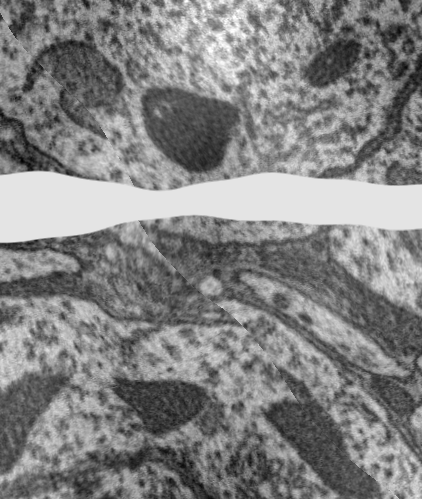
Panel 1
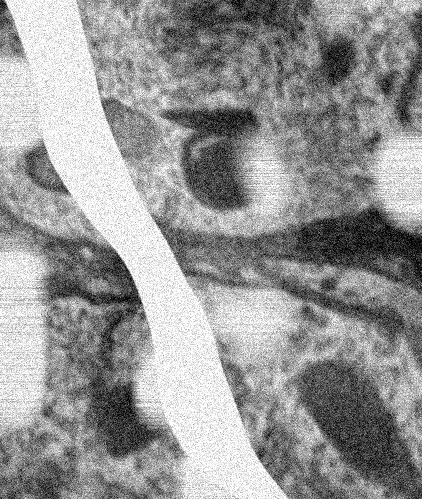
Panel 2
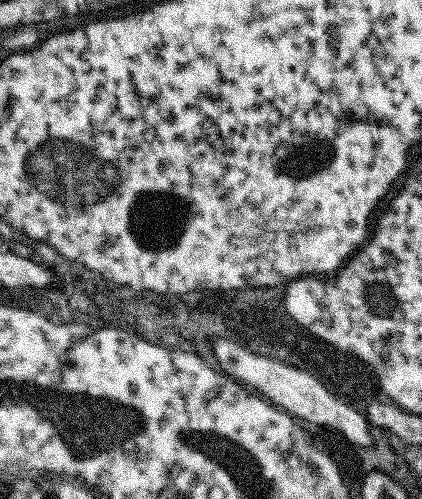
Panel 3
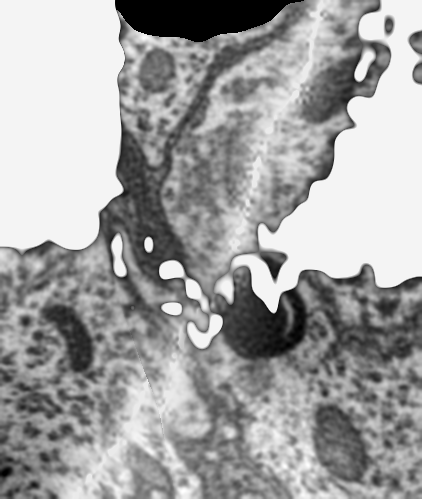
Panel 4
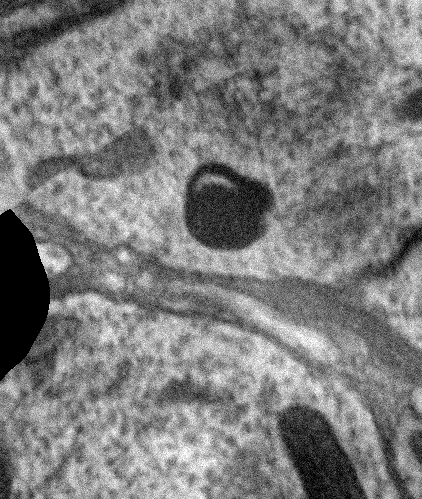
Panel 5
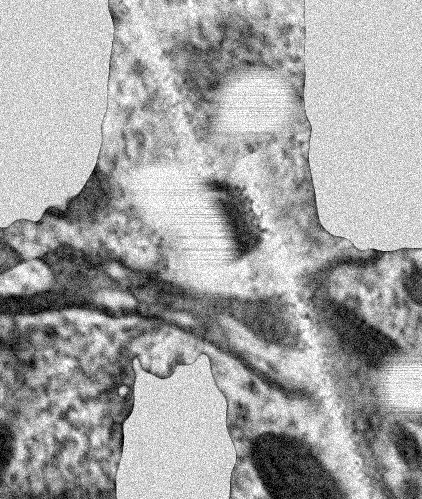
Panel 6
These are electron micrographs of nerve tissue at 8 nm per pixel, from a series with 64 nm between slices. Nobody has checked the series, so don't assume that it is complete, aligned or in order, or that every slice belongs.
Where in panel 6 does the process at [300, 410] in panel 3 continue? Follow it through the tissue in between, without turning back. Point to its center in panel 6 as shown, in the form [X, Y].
[293, 368]

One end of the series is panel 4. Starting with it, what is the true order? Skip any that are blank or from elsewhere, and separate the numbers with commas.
4, 5, 6, 2, 1, 3

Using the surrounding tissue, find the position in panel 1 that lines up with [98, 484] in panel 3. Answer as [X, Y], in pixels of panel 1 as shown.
[180, 449]

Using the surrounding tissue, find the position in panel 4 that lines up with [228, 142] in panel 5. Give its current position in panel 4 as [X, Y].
[323, 296]

